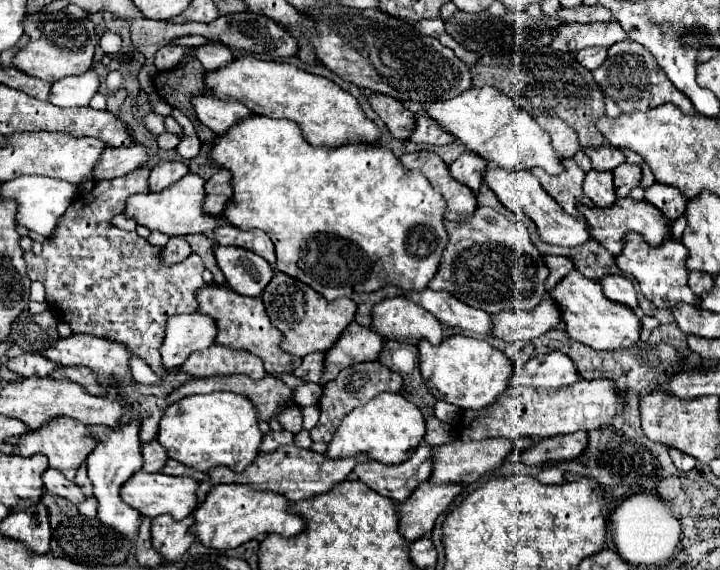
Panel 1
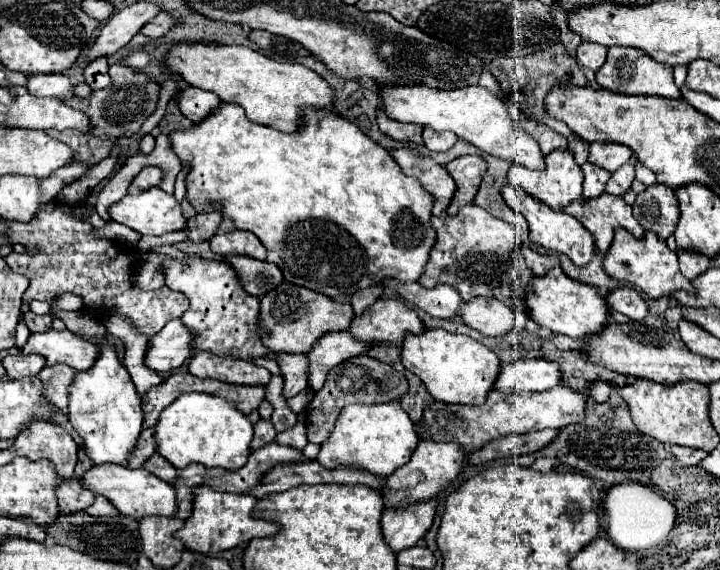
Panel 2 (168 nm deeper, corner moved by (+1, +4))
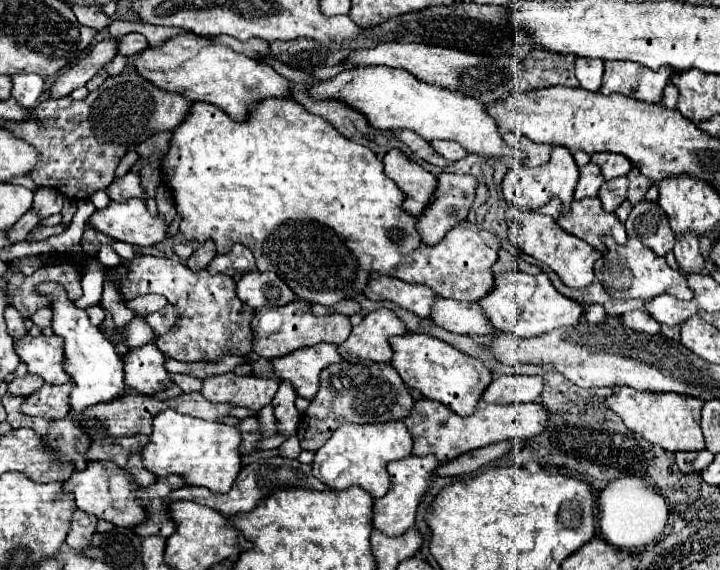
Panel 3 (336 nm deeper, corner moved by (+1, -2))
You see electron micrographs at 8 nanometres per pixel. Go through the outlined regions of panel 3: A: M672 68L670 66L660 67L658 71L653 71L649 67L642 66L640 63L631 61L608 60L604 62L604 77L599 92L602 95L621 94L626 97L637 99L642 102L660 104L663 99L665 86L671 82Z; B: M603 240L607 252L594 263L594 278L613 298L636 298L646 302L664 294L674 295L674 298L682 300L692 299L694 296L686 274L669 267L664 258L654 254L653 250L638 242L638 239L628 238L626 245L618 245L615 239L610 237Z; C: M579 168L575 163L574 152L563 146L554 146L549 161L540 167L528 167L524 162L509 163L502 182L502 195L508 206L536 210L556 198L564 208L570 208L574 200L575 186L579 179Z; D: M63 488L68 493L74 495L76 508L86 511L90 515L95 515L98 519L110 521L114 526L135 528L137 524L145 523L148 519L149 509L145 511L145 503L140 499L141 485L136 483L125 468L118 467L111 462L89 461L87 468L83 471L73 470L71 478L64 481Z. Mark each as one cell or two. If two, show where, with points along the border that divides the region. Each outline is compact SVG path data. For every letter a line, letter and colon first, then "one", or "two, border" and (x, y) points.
A: one
B: one
C: one
D: one

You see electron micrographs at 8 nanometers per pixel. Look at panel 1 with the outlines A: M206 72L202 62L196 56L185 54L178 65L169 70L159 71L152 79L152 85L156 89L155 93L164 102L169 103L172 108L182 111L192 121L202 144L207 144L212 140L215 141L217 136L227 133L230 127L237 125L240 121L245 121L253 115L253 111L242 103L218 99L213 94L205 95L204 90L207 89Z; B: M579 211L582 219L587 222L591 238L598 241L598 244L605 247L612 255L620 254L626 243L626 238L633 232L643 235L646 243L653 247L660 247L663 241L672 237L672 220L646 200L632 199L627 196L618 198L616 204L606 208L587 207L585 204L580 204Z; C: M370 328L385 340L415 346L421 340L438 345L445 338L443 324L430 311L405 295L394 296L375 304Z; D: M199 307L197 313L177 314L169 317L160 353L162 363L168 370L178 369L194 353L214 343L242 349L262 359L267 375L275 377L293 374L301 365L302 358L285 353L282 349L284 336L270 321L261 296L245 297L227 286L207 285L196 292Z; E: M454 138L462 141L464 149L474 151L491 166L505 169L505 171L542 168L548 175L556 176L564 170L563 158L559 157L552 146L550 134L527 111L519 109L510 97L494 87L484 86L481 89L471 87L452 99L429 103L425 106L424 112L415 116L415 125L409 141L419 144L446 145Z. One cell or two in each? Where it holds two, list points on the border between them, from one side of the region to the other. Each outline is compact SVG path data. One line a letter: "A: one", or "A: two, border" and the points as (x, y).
A: two, border (204, 94), (197, 96), (192, 101), (192, 106), (195, 115), (217, 135)
B: one
C: one
D: two, border (198, 312), (208, 314), (213, 319), (217, 329), (215, 342)
E: two, border (424, 110), (439, 124), (455, 137)

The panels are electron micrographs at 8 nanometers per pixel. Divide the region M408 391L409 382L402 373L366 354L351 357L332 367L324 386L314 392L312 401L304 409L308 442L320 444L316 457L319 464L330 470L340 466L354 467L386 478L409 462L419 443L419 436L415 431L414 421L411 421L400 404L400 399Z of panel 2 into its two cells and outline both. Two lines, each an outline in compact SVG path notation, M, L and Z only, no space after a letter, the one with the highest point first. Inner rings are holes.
M362 354L329 370L324 386L314 392L312 401L304 409L306 433L309 443L320 444L328 439L341 411L350 404L375 405L400 400L409 391L409 382L391 365Z
M400 400L375 405L350 404L339 414L328 439L320 443L316 460L325 469L354 467L386 478L409 462L418 443L414 421L401 408Z

